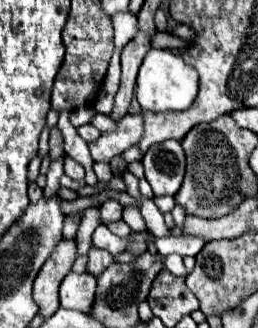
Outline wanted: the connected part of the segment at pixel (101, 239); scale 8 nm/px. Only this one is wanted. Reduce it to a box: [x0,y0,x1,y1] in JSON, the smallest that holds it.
[92,225,128,255]

